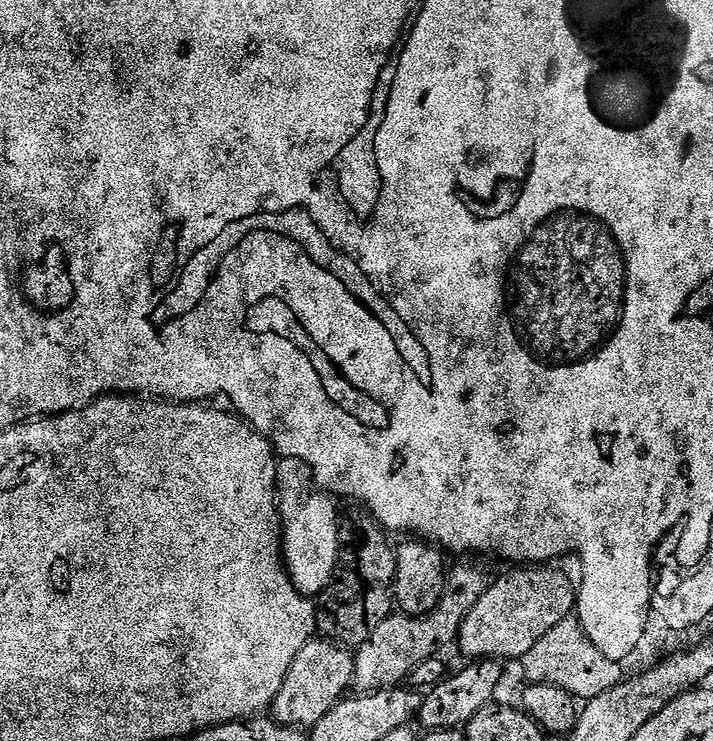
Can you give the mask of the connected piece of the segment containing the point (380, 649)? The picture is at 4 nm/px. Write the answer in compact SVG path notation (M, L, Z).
M449 571L444 582L444 597L433 612L425 616L393 614L385 618L378 630L374 630L374 634L370 634L370 638L366 638L366 642L355 649L355 687L361 693L369 694L403 685L418 665L433 659L443 644L451 640L453 643L459 637L466 614L474 610L474 602L482 598L485 587L486 580L480 576L459 576Z

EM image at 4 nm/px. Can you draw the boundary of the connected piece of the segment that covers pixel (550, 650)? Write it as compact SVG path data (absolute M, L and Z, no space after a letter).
M569 618L558 622L550 634L538 638L534 642L534 650L530 650L522 657L525 666L525 678L528 684L549 684L561 687L572 696L587 702L598 694L606 694L614 686L618 686L626 676L621 661L606 658L590 638L582 630L579 619Z

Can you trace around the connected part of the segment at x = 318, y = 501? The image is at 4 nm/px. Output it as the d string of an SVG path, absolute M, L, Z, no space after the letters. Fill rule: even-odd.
M286 456L277 463L276 491L280 510L284 567L288 570L292 585L303 596L309 598L319 597L320 593L326 591L328 583L335 577L337 567L340 564L342 539L340 540L340 512L336 509L337 501L324 489L318 487L315 478L312 477L310 466L306 466L306 462L302 462L302 458Z

